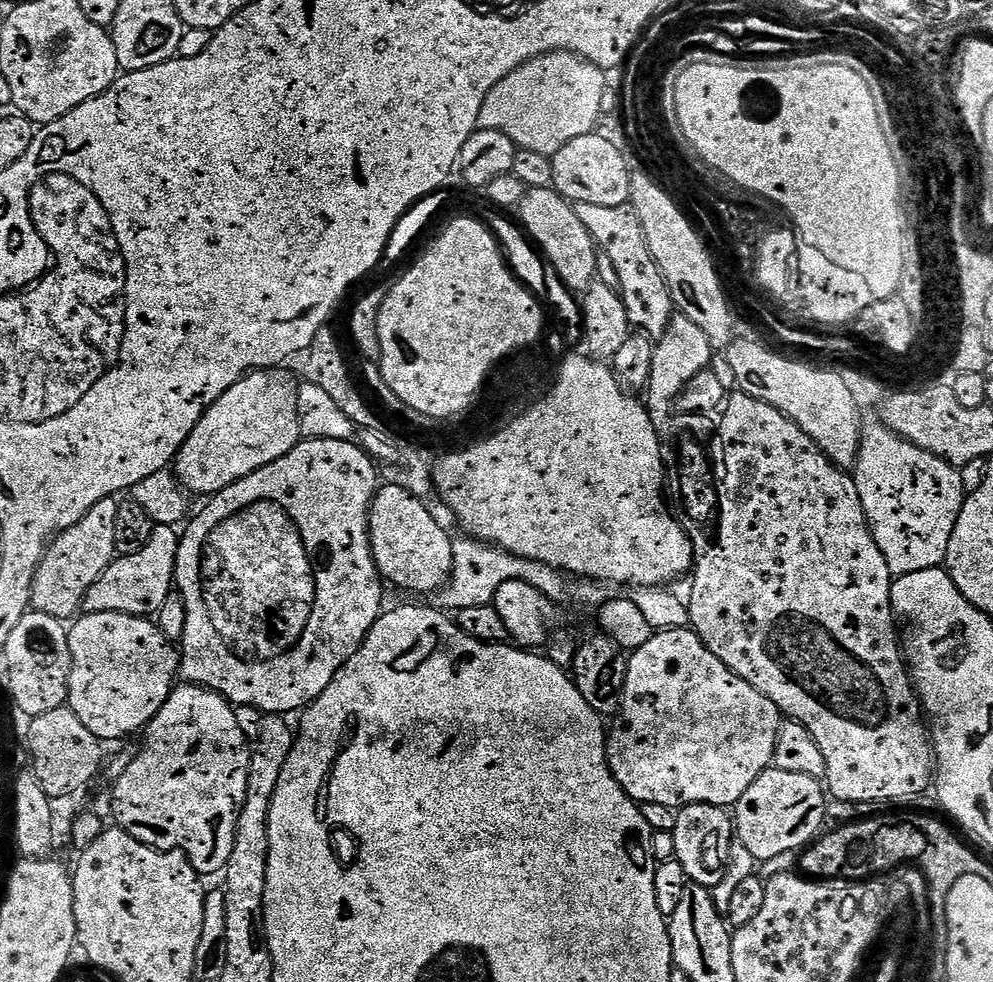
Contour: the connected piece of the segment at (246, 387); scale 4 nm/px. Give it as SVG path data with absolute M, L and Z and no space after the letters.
M283 367L253 370L204 412L174 461L174 471L189 493L211 498L217 492L262 470L300 443L298 380Z

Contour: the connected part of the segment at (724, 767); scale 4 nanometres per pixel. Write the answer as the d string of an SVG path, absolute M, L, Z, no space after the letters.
M691 627L657 631L646 646L627 657L624 698L616 729L608 737L608 765L631 800L643 806L657 804L677 810L685 804L713 804L727 809L750 790L750 786L776 759L782 713L766 694L754 690L734 674L700 641Z

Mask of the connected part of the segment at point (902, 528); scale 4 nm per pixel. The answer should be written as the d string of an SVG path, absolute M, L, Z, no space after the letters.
M877 422L873 428L863 429L860 452L856 455L854 465L854 479L868 524L872 527L872 537L878 542L893 577L927 568L938 568L947 561L950 538L954 534L954 526L958 522L960 511L964 509L966 499L964 483L957 465L947 464L942 458L919 448L904 436Z

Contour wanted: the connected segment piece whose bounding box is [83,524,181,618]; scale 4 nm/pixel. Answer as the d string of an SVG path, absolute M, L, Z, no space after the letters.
M157 524L150 542L129 556L117 555L116 559L98 578L86 594L83 611L87 614L130 614L155 617L166 606L166 598L173 595L175 558L181 533L173 525Z

